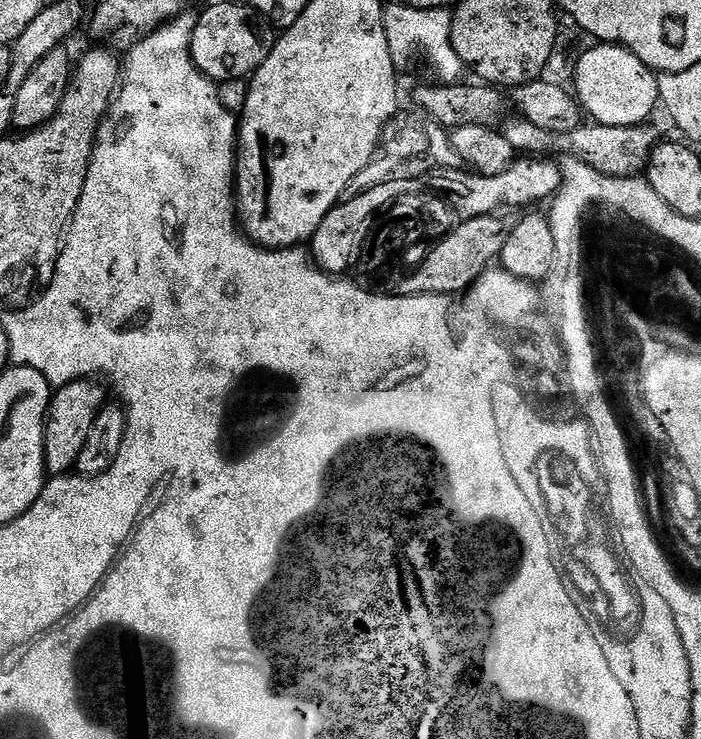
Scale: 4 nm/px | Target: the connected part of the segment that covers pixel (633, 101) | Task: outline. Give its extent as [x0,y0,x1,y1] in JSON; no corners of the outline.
[574,42,660,126]

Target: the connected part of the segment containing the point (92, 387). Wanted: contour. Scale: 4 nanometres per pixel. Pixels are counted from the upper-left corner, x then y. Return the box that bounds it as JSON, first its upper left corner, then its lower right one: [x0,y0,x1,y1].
[44,379,106,477]

